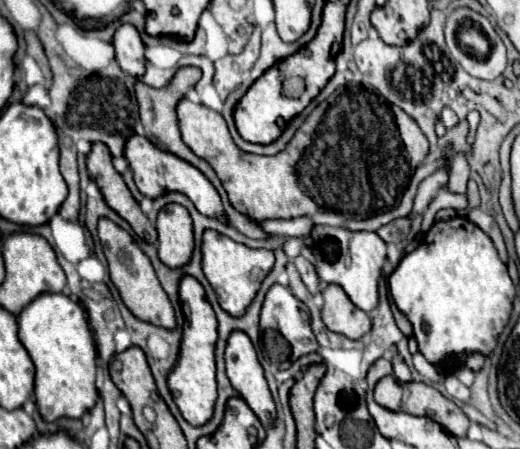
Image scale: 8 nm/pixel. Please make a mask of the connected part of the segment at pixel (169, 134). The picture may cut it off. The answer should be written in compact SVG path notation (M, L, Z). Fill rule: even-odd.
M180 68L176 72L176 78L172 78L172 82L162 88L162 90L156 90L156 88L150 88L146 84L142 84L140 80L136 82L136 98L138 98L138 104L140 104L140 120L146 128L146 134L148 134L148 140L152 140L152 144L156 144L160 150L164 152L170 152L186 162L190 162L192 166L196 166L204 176L212 176L212 168L208 166L206 160L198 158L184 142L182 142L182 136L180 136L180 126L178 126L178 116L176 116L176 106L178 102L186 96L186 92L190 88L196 86L196 82L202 78L202 70L200 68Z

